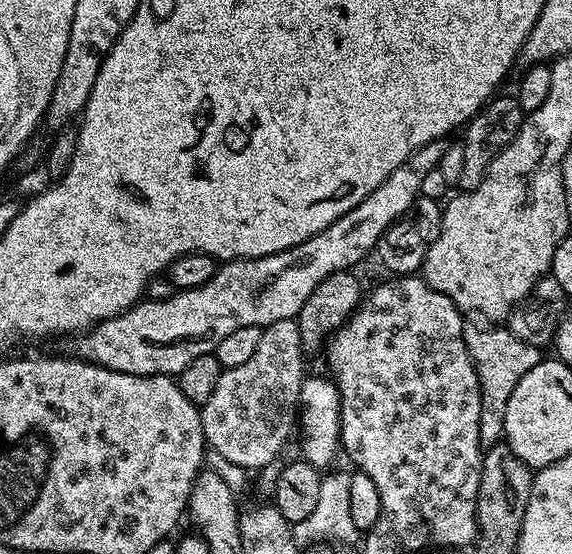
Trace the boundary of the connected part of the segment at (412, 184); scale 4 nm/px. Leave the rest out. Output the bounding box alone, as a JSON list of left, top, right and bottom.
[77,140,447,376]

